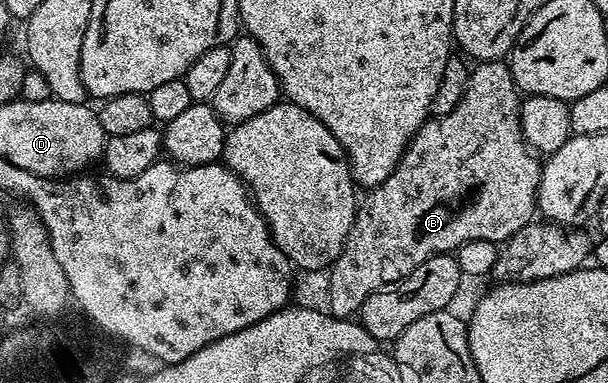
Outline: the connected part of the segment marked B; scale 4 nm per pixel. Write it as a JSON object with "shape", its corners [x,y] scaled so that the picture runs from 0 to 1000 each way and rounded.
{"shape":[[[829,159],[816,162],[785,162],[773,180],[768,230],[762,240],[762,261],[742,282],[742,292],[727,308],[707,305],[688,334],[686,350],[676,368],[673,384],[666,389],[666,402],[656,418],[653,436],[630,470],[630,480],[612,488],[607,507],[592,520],[584,585],[564,637],[564,658],[548,684],[544,702],[539,708],[543,731],[543,778],[539,817],[549,830],[579,833],[592,812],[597,783],[604,783],[607,768],[615,768],[620,757],[635,755],[633,715],[653,713],[653,721],[674,715],[696,679],[702,679],[717,663],[737,663],[752,655],[768,627],[808,627],[819,637],[832,632],[854,595],[860,595],[867,582],[878,577],[880,551],[883,548],[883,493],[890,467],[891,415],[878,394],[872,392],[863,371],[863,358],[857,342],[857,261],[859,248],[850,232],[847,209],[840,198],[836,170]]]}

